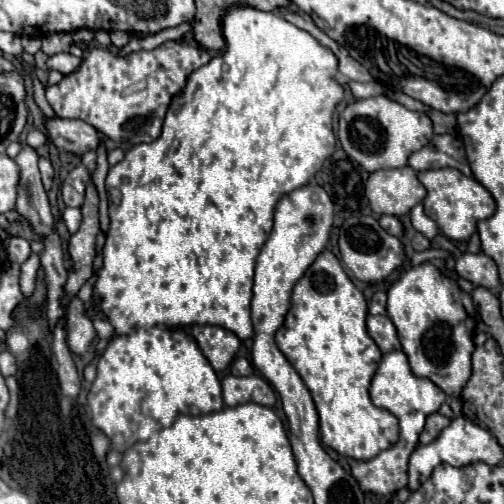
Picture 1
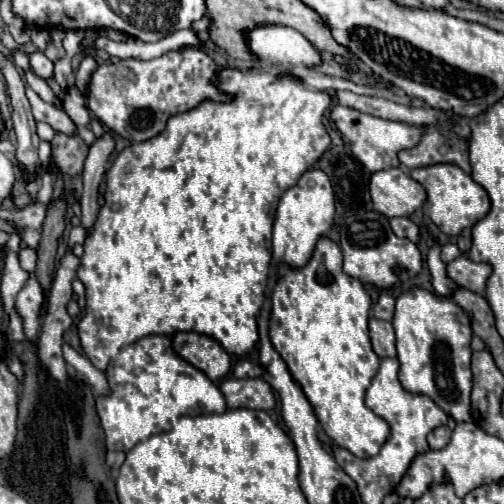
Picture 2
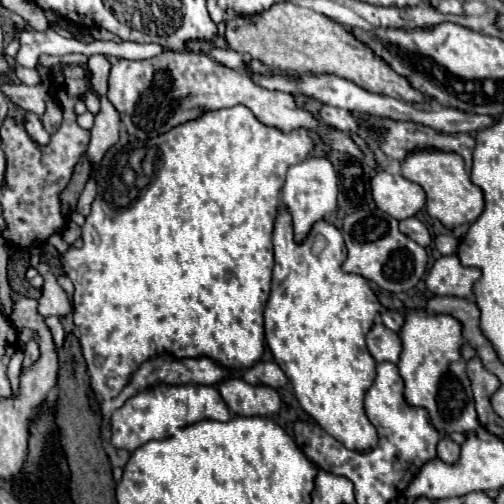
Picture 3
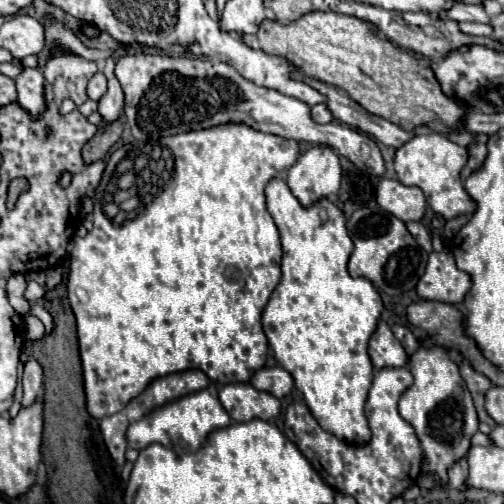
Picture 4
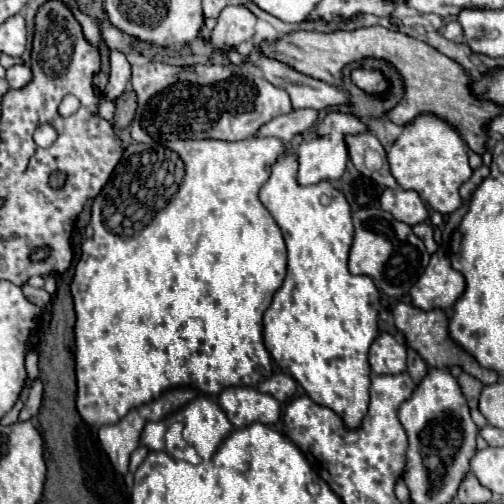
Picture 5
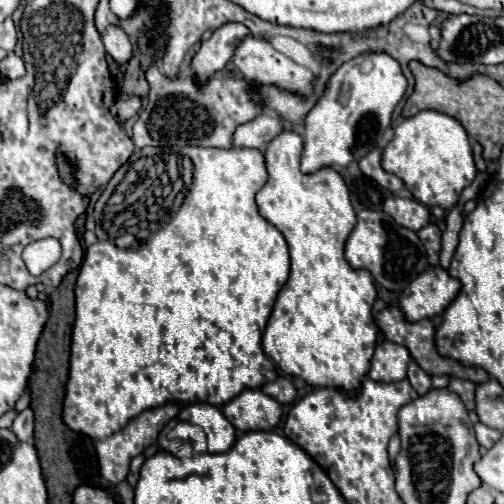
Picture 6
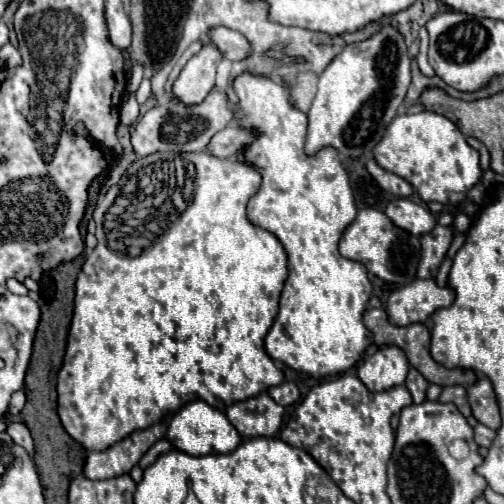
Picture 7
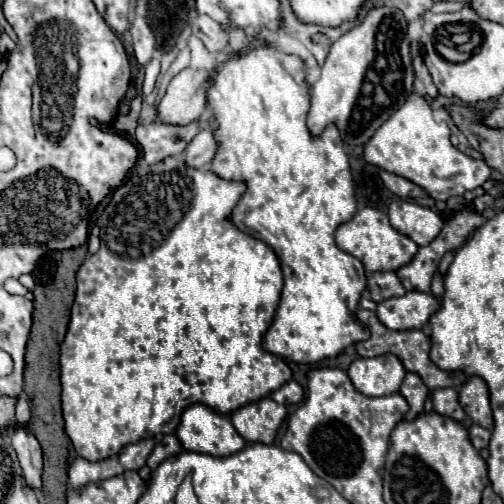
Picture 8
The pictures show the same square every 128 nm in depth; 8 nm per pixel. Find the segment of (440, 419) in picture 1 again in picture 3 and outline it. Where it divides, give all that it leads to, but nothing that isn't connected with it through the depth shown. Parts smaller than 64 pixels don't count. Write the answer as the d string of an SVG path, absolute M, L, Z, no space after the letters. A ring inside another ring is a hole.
M442 438L438 442L438 458L442 458L444 462L456 462L458 460L458 454L460 454L460 446L452 440L452 438Z

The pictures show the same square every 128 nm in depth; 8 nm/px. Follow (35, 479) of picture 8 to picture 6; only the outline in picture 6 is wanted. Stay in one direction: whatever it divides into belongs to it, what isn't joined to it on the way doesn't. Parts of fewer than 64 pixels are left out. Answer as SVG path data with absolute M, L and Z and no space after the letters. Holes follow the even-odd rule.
M28 406L26 410L22 410L22 412L16 416L16 420L14 420L14 424L12 424L12 432L16 432L16 436L18 436L20 440L30 442L30 440L32 440L32 428L34 428L34 412L32 412L32 408Z

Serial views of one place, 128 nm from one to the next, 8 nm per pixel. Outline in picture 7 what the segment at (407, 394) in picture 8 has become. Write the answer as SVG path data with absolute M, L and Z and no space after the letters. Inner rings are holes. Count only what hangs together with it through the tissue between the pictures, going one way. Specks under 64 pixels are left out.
M410 368L408 378L406 378L406 388L410 390L410 394L412 394L412 398L414 398L416 404L420 404L420 402L426 400L428 384L430 384L430 382L428 382L416 368Z

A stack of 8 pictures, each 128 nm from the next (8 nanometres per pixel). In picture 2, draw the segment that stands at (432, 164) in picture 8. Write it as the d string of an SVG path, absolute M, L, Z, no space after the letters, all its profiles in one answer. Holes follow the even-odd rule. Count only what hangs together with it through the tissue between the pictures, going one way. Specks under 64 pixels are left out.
M434 164L426 168L414 168L410 176L416 182L420 182L428 192L428 198L422 206L424 214L448 236L458 236L464 228L472 228L478 220L482 220L490 212L488 192L480 184L476 184L472 176L468 176L462 168L454 164Z

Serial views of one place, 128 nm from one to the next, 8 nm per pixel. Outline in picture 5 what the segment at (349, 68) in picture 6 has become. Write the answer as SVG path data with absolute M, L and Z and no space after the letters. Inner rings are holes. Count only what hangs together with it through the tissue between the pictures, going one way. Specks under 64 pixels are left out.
M364 68L354 70L352 80L370 94L384 94L388 90L388 82L386 82L384 74L378 70L364 70ZM346 112L328 114L316 126L316 134L320 138L312 138L312 140L300 144L300 148L298 148L298 154L296 154L296 160L298 160L298 184L300 186L310 186L310 184L318 184L322 180L328 180L328 182L338 180L344 174L346 162L348 162L344 134L358 134L358 132L366 132L366 126L356 116L346 114Z

